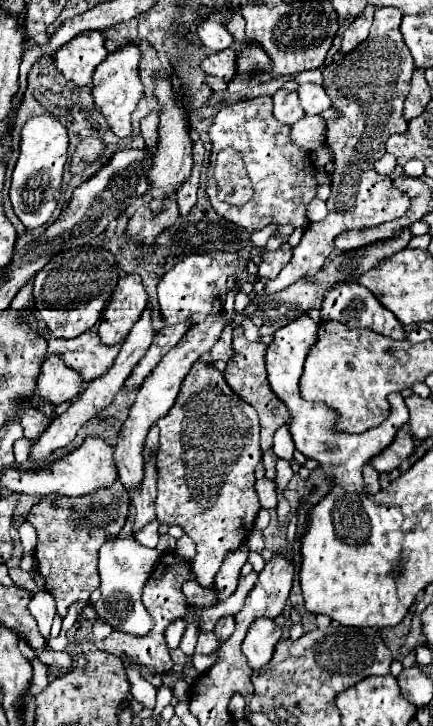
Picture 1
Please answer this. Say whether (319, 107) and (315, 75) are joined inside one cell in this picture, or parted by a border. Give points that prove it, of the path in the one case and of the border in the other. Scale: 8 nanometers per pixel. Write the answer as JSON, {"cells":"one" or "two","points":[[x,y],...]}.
{"cells":"two","points":[[299,86],[300,84],[308,83],[319,84],[319,86],[323,86]]}

